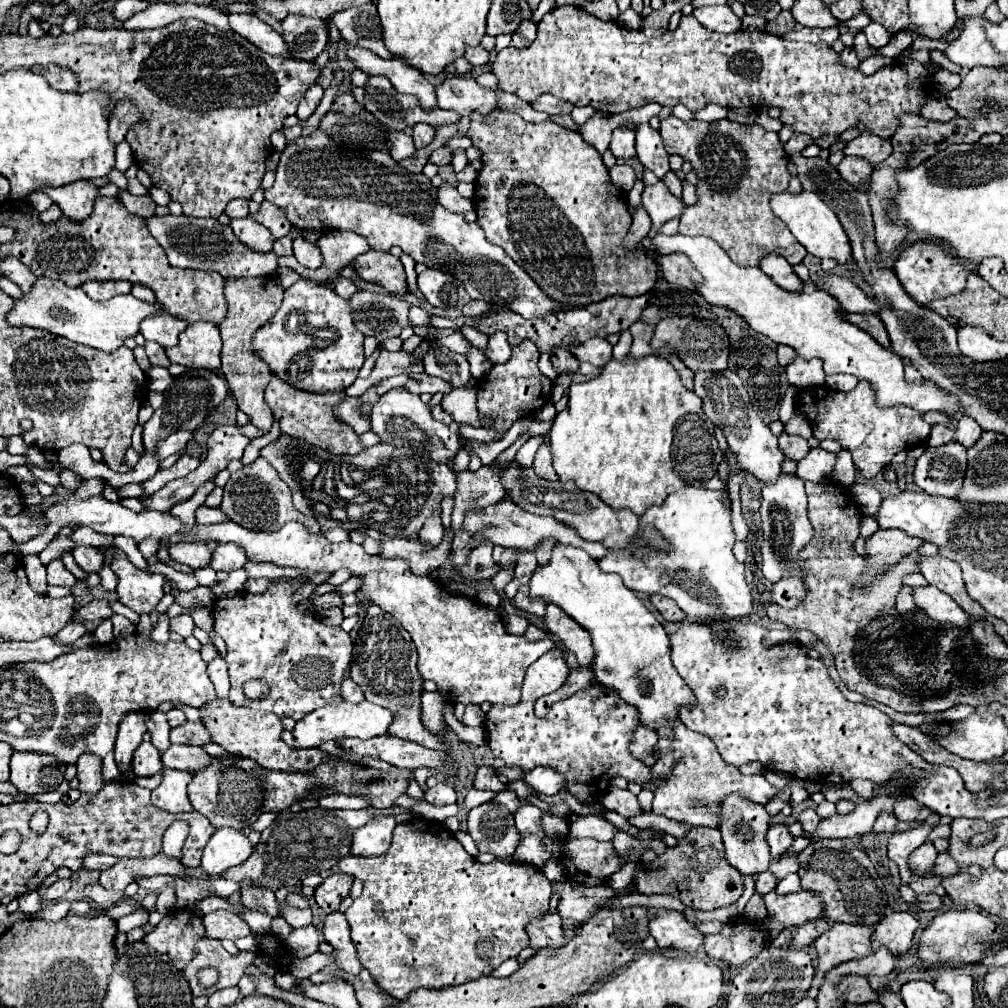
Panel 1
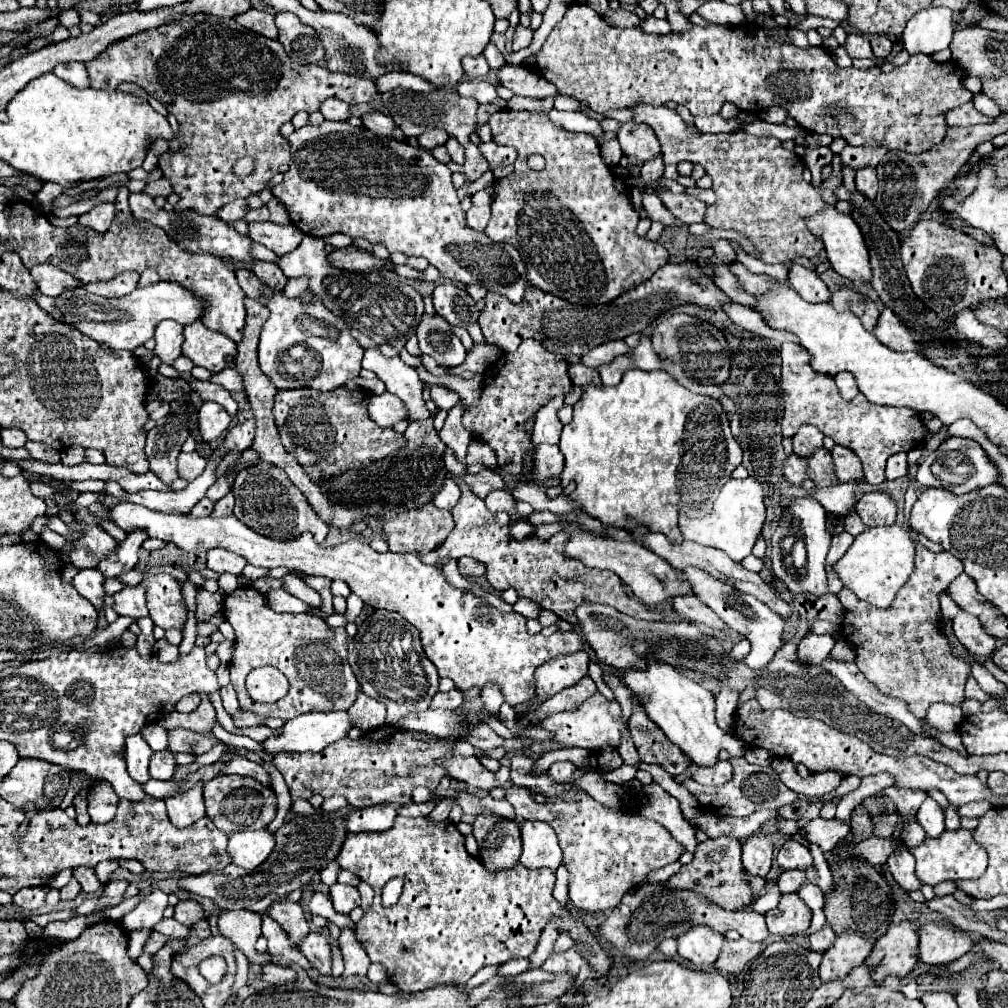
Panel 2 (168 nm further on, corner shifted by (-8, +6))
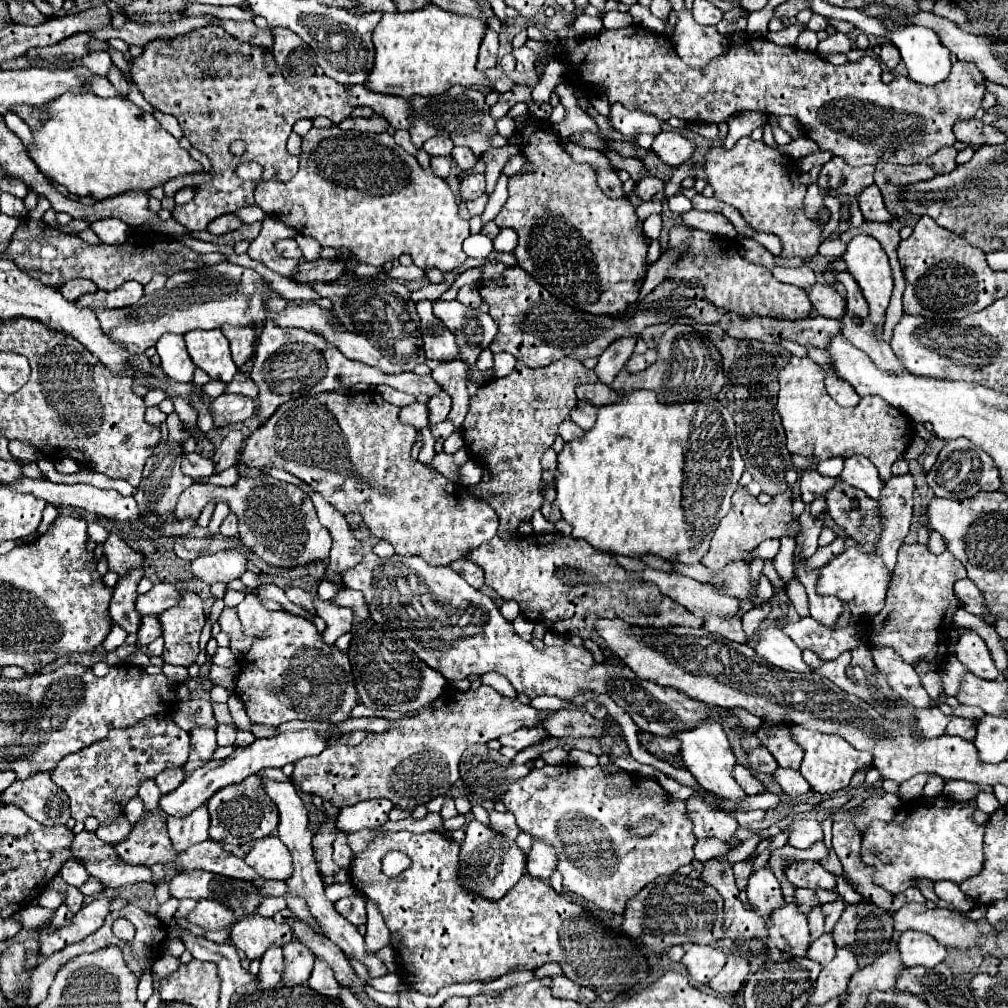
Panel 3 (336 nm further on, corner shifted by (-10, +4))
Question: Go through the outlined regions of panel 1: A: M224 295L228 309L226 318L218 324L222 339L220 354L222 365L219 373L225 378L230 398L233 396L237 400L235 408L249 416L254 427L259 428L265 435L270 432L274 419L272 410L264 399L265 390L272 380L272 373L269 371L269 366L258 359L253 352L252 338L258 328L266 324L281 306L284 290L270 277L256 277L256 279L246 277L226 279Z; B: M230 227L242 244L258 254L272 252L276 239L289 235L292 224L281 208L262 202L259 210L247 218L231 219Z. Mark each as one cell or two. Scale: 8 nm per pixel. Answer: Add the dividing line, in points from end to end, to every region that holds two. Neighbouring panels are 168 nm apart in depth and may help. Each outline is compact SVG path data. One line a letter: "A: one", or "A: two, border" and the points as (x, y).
A: one
B: two, border (249, 215), (261, 223), (276, 238)

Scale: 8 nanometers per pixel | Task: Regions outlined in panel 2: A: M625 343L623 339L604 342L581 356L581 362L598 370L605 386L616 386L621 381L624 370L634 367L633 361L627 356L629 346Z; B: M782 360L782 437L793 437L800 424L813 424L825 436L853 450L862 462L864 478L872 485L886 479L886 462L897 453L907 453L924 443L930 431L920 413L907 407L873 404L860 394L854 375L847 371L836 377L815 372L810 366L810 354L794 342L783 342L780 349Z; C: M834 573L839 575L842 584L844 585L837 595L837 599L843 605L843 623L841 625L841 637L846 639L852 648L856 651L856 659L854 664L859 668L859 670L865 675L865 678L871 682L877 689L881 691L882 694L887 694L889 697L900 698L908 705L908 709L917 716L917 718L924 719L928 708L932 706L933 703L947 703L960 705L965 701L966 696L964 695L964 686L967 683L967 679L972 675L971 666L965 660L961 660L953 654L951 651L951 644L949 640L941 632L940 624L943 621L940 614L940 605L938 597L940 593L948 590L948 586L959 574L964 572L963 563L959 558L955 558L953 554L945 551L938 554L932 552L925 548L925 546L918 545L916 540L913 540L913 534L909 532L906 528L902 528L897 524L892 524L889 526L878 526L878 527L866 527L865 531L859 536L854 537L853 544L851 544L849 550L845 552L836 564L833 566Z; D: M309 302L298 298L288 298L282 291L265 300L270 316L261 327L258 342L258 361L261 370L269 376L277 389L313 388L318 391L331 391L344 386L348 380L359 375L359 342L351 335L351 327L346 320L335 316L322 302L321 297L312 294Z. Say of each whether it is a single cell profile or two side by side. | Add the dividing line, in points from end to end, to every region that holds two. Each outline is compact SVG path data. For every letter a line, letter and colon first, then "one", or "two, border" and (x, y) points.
A: two, border (626, 355), (617, 355), (611, 361), (600, 365), (596, 369)
B: two, border (834, 377), (833, 380), (837, 391), (846, 400), (859, 393)
C: two, border (917, 544), (913, 568), (886, 607), (869, 604), (847, 586), (844, 587)
D: one

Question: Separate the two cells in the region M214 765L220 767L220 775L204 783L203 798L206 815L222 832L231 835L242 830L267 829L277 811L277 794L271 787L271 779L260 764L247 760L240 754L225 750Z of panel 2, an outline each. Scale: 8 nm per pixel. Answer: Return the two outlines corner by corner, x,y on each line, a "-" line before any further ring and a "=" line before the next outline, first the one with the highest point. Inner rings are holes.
225,750
222,756
218,757
214,765
220,767
220,775
238,775
257,779
262,785
271,786
271,779
267,771
260,764
247,760
240,754
=
218,775
206,781
203,798
206,815
213,820
214,826
228,835
242,830
267,829
277,811
277,794
273,788
246,776

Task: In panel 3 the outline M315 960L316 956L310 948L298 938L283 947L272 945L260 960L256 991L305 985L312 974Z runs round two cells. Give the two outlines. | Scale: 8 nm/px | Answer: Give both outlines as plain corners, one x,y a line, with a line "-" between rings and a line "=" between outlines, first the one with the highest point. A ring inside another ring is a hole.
294,938
290,944
284,944
282,951
284,969
279,986
292,988
308,983
316,960
310,948
298,938
=
272,945
263,955
257,978
256,991
266,991
279,986
283,976
284,962
282,947

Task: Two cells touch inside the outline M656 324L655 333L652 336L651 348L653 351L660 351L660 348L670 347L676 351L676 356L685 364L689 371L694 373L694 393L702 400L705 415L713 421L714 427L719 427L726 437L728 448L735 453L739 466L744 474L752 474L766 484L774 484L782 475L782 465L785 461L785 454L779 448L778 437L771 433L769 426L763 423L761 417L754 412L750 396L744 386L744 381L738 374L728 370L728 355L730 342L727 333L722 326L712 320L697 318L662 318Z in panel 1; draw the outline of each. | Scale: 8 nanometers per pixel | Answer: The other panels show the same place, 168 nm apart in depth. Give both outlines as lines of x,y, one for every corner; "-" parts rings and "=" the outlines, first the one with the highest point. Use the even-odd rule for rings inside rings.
662,318
656,324
652,336
651,348
660,351
660,348
670,347
676,351
676,356
685,364
686,368
696,372
724,372
728,369
728,355
730,342
722,326
712,320
697,318
=
725,369
724,372
696,372
694,373
694,393
702,400
705,415
713,421
714,427
719,427
726,437
728,448
735,453
739,466
744,470
744,474
752,474
766,484
774,484
782,475
782,465
785,461
785,454
779,448
778,437
771,433
769,426
763,423
761,417
757,417
754,412
750,396
744,386
744,381
738,374

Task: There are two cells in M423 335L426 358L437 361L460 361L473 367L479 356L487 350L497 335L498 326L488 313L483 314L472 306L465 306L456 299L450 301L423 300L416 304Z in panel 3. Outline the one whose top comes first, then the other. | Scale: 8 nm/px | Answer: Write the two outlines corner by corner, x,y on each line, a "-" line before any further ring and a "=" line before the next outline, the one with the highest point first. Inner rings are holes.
456,299
436,301
433,313
449,332
454,333
459,345
458,356
454,360
464,363
466,367
475,365
497,335
497,323
488,313
483,314
=
423,300
417,302
420,333
423,335
423,348
426,358
437,361
452,361
458,356
459,345
455,335
449,332
443,322
433,313
436,301

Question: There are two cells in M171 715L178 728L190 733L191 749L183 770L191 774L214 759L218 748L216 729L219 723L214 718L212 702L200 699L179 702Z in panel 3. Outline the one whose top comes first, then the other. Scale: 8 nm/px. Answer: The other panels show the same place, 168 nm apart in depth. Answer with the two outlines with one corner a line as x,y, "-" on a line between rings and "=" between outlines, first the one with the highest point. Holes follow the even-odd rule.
189,699
184,702
176,703
176,706
174,707
171,715
173,722
177,724
177,727
188,733
190,733
192,729
198,727
217,729
219,726
219,723
217,723
217,720
214,718
212,702
207,700
=
198,727
190,732
191,749
189,759
183,766
185,773
196,772
201,766
214,759
214,753
218,748
216,741
216,729

